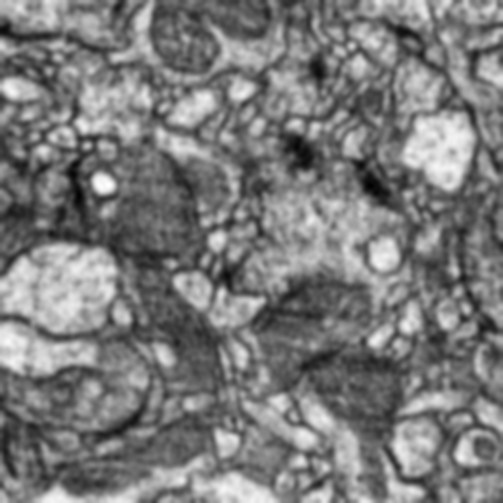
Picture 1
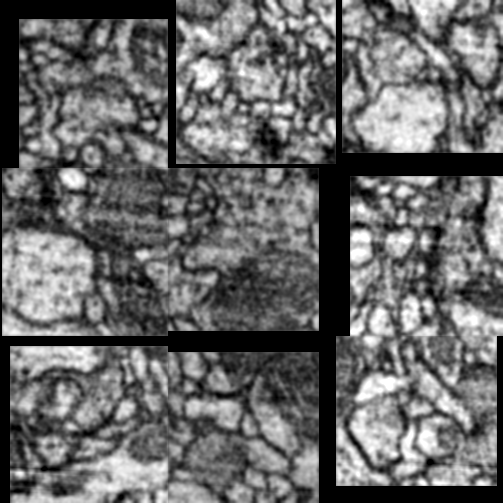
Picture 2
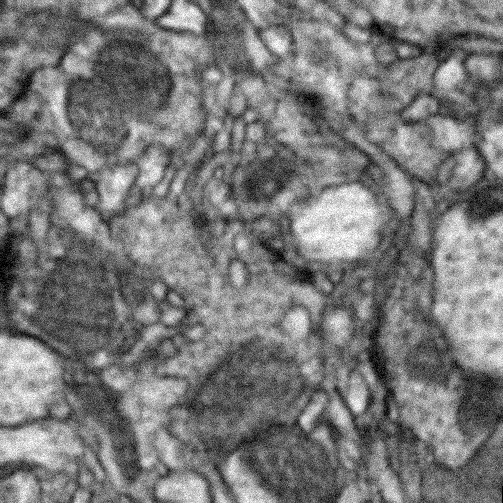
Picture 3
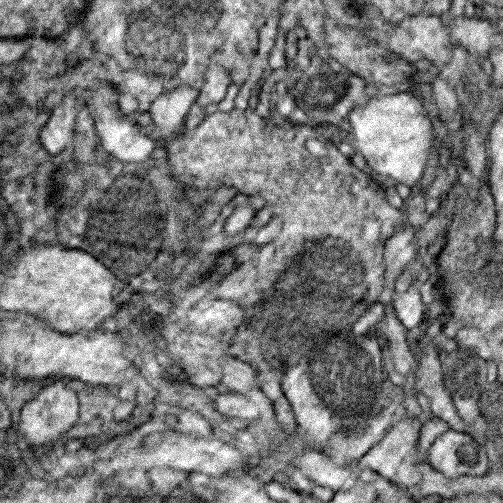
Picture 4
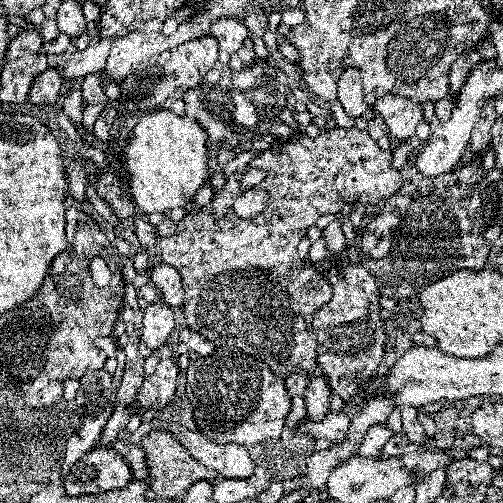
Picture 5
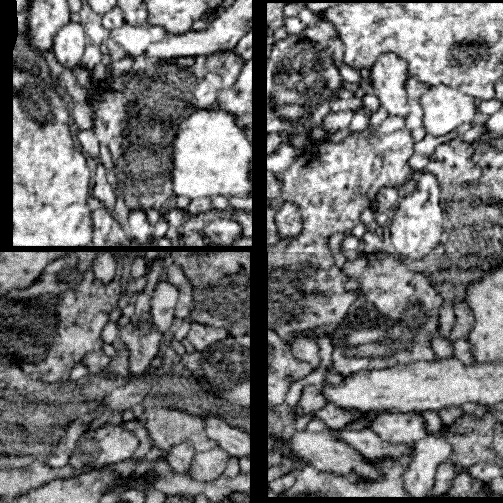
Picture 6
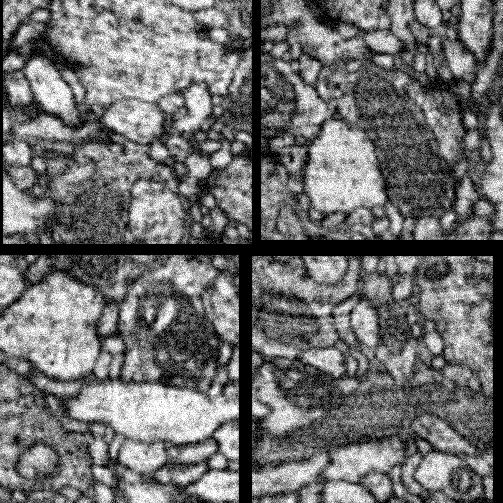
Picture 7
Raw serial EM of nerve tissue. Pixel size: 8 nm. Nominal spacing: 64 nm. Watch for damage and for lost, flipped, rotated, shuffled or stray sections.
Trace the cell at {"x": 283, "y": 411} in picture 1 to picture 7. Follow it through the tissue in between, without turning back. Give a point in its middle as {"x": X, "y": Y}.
{"x": 188, "y": 455}

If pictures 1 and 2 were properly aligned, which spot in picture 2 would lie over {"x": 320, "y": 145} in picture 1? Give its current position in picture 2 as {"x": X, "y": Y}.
{"x": 286, "y": 132}

